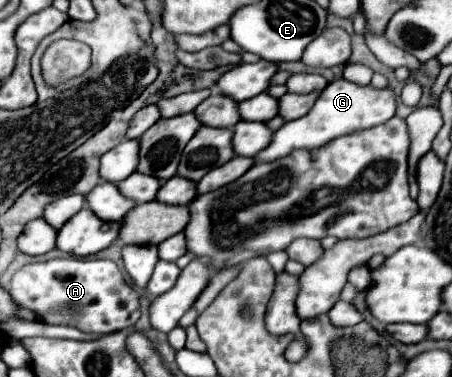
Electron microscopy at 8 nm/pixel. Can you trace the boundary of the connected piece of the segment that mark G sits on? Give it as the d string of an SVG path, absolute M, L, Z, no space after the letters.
M339 78L339 80L333 80L331 84L327 84L327 88L321 92L317 102L313 104L313 108L303 118L285 122L273 134L273 142L269 144L269 148L265 148L259 156L255 156L255 160L267 162L267 160L283 158L297 148L319 148L319 146L327 144L327 140L333 140L347 132L373 128L377 124L387 122L393 116L395 116L395 94L389 86L385 86L385 88L373 88L371 84L359 86L355 82Z

